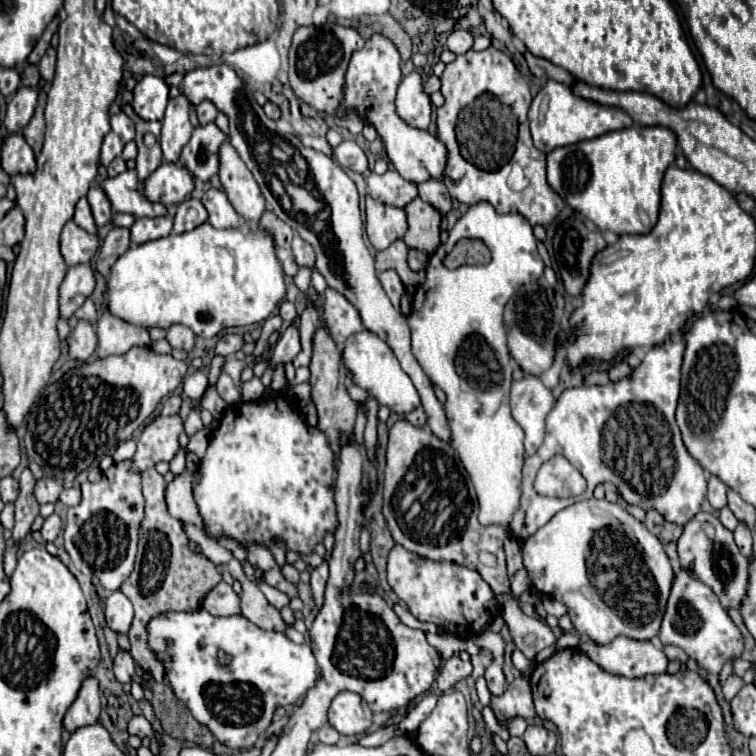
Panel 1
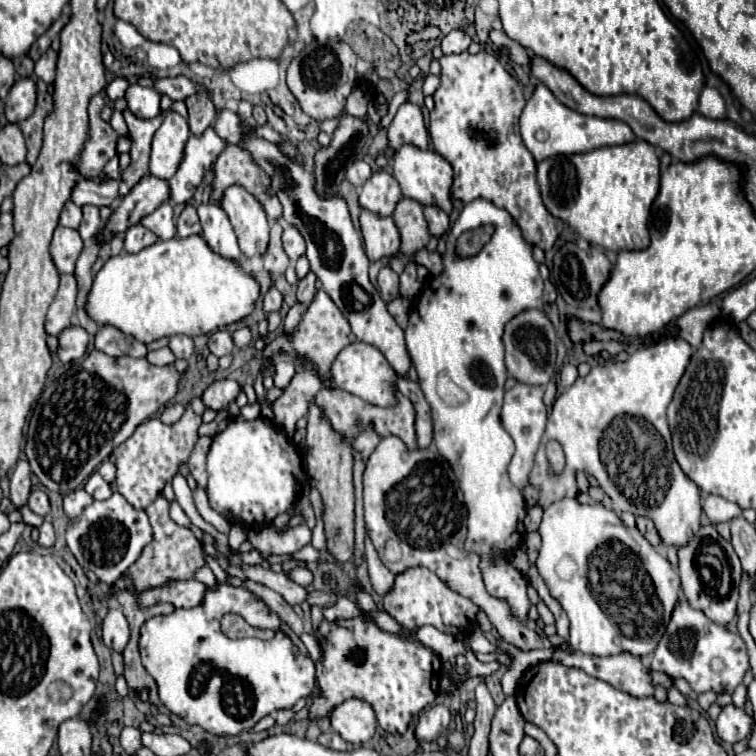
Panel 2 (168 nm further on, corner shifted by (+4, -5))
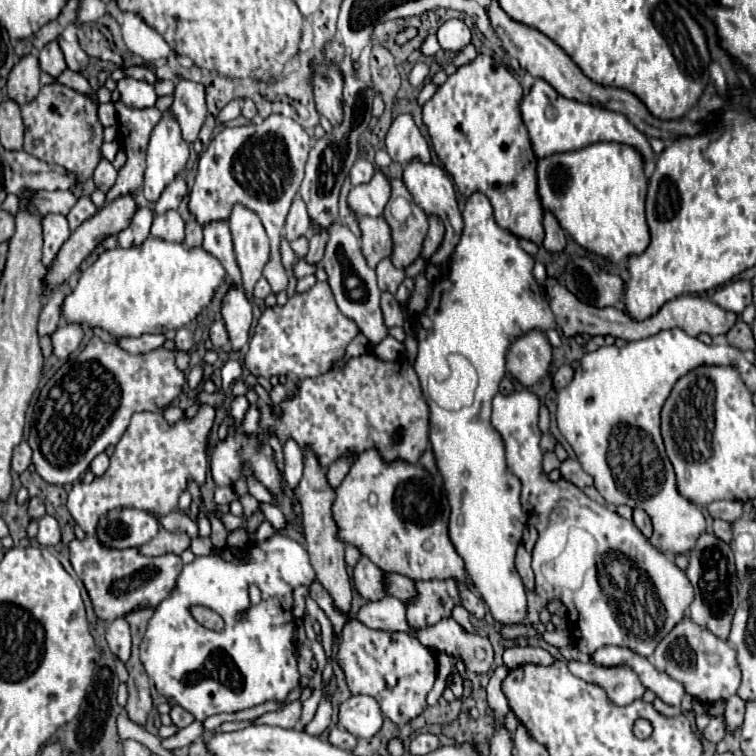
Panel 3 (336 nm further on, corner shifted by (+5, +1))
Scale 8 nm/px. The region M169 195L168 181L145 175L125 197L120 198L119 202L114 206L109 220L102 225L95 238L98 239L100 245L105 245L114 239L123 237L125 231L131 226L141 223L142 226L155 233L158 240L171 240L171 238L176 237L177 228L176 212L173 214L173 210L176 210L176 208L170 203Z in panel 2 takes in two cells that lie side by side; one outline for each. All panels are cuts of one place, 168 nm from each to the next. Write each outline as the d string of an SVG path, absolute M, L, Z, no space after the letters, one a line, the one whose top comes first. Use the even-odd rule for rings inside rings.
M145 175L133 189L120 198L114 210L105 222L96 239L100 245L123 237L131 226L141 223L141 219L149 216L165 202L169 201L170 189L168 181Z
M170 201L161 204L156 211L141 219L142 226L155 233L158 240L171 240L176 237L176 210Z

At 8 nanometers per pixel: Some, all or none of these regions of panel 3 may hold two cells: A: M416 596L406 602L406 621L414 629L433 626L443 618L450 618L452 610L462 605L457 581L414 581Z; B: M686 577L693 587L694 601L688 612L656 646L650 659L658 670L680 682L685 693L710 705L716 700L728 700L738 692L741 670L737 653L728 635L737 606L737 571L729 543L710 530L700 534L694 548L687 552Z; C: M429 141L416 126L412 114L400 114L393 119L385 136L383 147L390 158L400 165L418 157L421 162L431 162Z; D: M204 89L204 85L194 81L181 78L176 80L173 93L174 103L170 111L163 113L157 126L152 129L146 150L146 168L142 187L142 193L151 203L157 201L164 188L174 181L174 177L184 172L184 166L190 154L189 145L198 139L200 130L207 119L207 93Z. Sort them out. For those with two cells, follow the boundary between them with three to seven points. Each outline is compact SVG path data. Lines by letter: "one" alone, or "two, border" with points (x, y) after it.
A: one
B: two, border (688, 612), (689, 617), (696, 623), (706, 627), (719, 637), (727, 639)
C: one
D: two, border (170, 110), (181, 129), (181, 136), (189, 144)

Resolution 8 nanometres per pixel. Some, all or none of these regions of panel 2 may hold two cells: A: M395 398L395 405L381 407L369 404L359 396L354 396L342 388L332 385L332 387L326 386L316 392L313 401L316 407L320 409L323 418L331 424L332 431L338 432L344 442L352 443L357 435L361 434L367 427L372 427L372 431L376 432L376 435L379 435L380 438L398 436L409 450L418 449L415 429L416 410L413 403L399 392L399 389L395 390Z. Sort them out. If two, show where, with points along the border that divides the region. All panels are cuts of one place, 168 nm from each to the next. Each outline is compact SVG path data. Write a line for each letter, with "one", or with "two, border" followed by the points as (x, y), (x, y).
A: one

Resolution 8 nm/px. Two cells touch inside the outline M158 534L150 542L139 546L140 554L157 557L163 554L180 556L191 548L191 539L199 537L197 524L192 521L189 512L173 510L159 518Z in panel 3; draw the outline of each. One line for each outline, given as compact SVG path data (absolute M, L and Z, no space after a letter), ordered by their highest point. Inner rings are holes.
M179 509L173 510L166 516L160 516L159 524L164 526L170 532L186 532L191 539L199 537L197 524L192 521L189 512L181 511Z
M159 525L158 534L150 542L139 546L140 554L148 557L157 557L163 554L180 556L185 550L191 548L191 537L186 532L170 532Z

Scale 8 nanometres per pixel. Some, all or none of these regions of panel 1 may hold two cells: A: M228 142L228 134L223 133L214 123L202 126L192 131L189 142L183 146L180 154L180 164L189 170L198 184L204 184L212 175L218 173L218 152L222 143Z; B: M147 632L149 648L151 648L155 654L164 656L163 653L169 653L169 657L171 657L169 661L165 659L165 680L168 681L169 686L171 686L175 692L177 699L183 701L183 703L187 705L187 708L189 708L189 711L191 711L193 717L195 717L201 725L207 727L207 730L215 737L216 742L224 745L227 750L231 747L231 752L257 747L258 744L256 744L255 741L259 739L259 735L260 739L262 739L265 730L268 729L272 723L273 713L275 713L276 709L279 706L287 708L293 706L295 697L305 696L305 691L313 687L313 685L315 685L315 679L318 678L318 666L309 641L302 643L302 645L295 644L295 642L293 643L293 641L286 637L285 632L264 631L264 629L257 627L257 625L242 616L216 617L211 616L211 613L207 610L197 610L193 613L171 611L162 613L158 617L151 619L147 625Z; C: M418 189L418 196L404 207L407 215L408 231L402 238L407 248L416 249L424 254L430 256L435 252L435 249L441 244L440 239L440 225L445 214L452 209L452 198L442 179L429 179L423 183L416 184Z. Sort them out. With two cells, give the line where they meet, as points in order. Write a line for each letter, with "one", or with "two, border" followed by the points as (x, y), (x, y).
A: one
B: one
C: two, border (417, 196), (432, 204), (444, 215)

